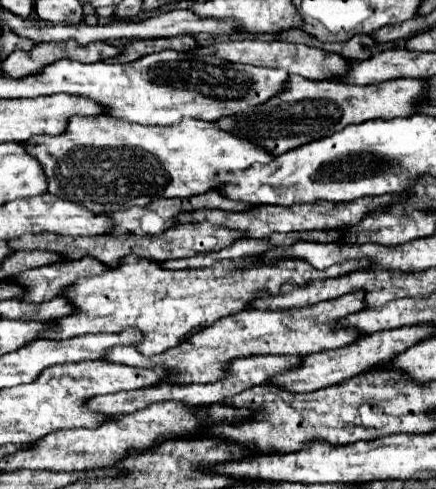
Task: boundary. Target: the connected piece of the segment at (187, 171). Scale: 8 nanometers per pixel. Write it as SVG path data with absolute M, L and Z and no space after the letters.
M108 115L70 117L68 129L64 133L56 137L34 135L22 145L42 165L50 195L78 203L94 213L112 213L134 205L144 207L150 201L164 197L192 197L196 193L204 193L216 187L216 171L240 171L244 167L250 167L252 163L272 161L272 155L264 153L264 149L256 149L254 145L248 145L248 141L240 141L230 133L218 131L214 123L196 119L184 119L178 125L160 127L114 121L114 117Z

